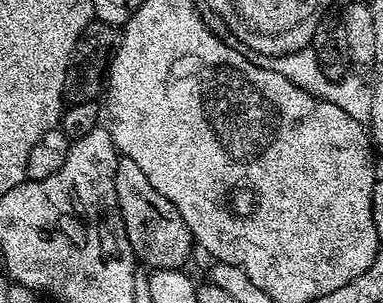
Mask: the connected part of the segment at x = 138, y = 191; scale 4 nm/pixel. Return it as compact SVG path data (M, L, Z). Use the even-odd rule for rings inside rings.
M121 157L115 171L115 195L121 218L127 231L127 239L133 248L134 258L142 266L154 269L181 269L184 261L195 250L195 242L187 223L183 223L183 215L171 203L171 199L163 199L151 183L147 183L147 175L135 163L135 159Z

